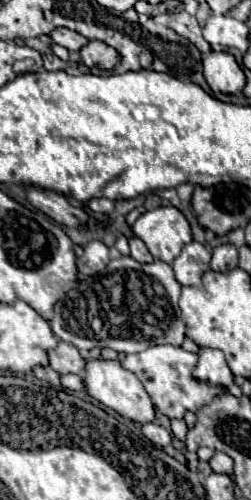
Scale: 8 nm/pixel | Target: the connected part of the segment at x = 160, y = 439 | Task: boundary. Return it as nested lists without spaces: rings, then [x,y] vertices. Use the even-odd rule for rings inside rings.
[[[146,423],[146,425],[142,425],[142,433],[144,433],[144,437],[148,437],[152,443],[156,443],[160,447],[170,445],[170,441],[172,441],[170,433],[164,427],[160,427],[158,423]]]

